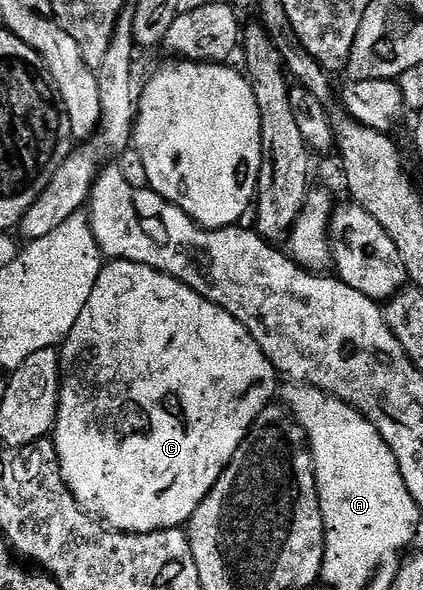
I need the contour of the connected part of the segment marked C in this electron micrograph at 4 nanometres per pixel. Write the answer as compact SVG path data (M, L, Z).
M128 260L104 263L103 269L99 271L97 282L89 294L89 302L85 302L85 310L81 310L81 318L77 318L73 330L69 330L61 345L59 374L59 409L53 439L67 488L83 507L83 511L98 518L108 528L128 534L183 528L190 521L197 506L201 506L209 490L213 490L217 478L221 478L225 466L229 466L233 454L237 454L237 446L241 446L253 422L274 401L271 399L275 396L277 381L275 367L269 358L265 358L261 346L253 342L253 334L249 334L249 330L245 330L245 326L241 326L233 314L209 302L180 280Z

